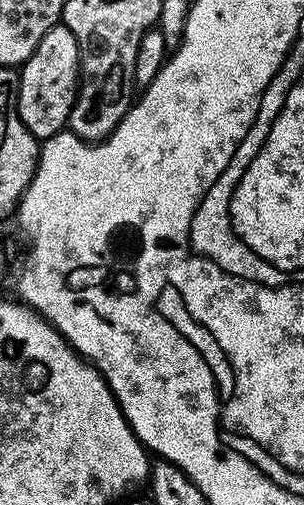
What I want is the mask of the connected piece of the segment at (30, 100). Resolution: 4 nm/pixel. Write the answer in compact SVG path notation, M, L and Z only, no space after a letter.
M57 24L37 43L37 51L18 70L19 118L36 139L46 139L64 132L75 94L79 88L79 52L73 31L65 24Z

